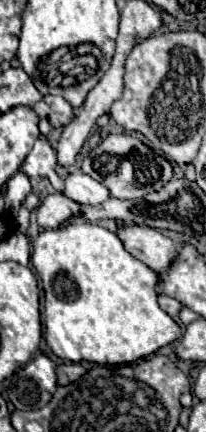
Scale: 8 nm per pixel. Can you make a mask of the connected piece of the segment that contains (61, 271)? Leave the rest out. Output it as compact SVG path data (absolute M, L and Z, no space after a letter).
M77 222L57 230L43 230L32 247L31 262L45 290L45 340L59 358L109 366L131 364L181 338L179 324L157 304L159 274L131 256L115 232Z

